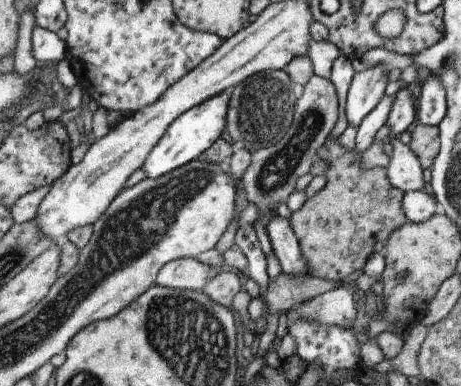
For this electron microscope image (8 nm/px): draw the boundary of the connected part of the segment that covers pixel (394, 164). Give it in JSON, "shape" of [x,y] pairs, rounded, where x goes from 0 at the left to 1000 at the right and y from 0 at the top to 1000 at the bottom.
{"shape":[[[866,352],[852,355],[844,370],[852,378],[844,425],[837,430],[844,472],[876,500],[911,495],[922,482],[920,435],[911,427],[911,415],[887,376],[866,365]]]}

